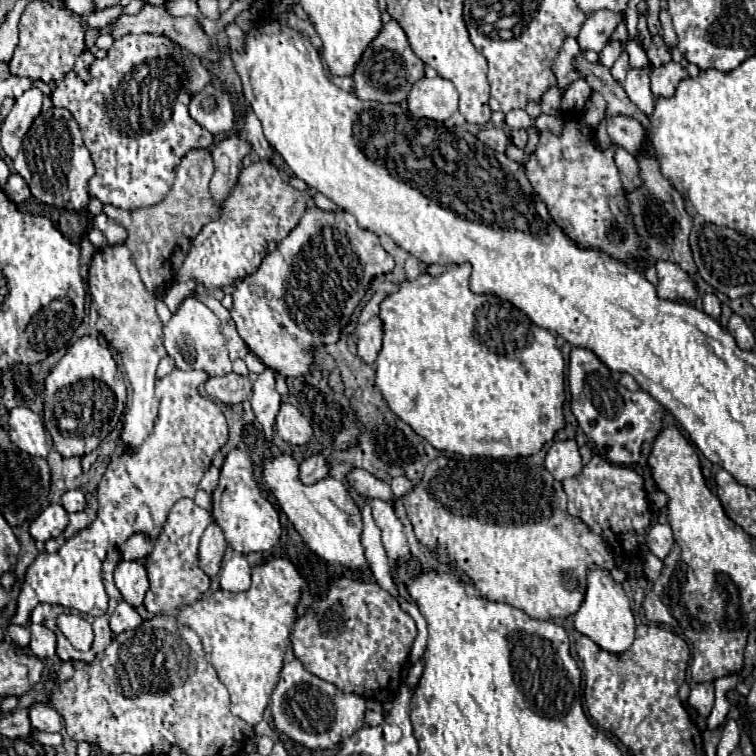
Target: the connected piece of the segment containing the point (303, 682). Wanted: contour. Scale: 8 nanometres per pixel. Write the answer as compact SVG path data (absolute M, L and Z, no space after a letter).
M293 660L281 670L271 696L271 714L275 728L293 742L309 750L333 750L363 726L365 698L341 692L337 686L307 672L299 660Z

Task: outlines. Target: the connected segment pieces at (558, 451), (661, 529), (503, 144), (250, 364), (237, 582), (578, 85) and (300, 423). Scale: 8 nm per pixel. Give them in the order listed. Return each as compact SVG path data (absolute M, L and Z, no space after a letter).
M555 440L545 456L545 466L555 480L573 478L581 472L581 456L575 440Z
M655 524L649 530L645 544L653 556L663 560L669 554L669 550L673 548L673 532L671 532L669 524Z
M481 128L479 134L477 134L477 138L479 138L483 144L487 144L489 148L497 150L497 152L505 152L505 148L507 148L507 144L509 144L509 136L507 136L507 132L501 130L501 128Z
M249 352L244 358L247 368L250 373L261 374L267 367L265 364L252 352Z
M235 554L221 570L221 588L229 592L243 592L251 584L251 566L243 554Z
M581 78L575 80L565 92L563 92L563 100L561 100L561 108L563 110L571 110L571 112L579 112L585 104L585 100L591 96L591 86Z
M291 404L281 406L277 414L277 432L285 442L297 444L297 446L307 444L313 436L311 422Z

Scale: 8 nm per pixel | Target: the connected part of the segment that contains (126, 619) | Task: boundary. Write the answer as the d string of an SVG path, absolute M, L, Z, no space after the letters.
M119 602L113 616L111 616L111 630L113 630L113 634L121 634L125 630L137 628L141 622L143 622L143 618L139 616L139 612L131 604Z

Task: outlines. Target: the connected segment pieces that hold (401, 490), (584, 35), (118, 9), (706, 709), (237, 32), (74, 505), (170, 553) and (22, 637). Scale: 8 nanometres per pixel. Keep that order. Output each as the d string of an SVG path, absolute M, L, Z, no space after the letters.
M405 476L393 478L393 480L389 480L389 484L391 484L391 490L393 490L393 494L395 494L395 496L403 496L407 490L411 490L411 488L413 488L413 482L411 482L411 480L407 480Z
M611 10L593 12L587 18L587 22L581 26L581 32L579 32L579 38L577 38L581 50L601 52L621 20L623 20L623 16L617 14L617 12L611 12Z
M111 6L111 8L105 8L105 10L99 10L99 12L93 12L91 16L85 18L85 24L89 28L97 28L97 30L103 30L109 26L109 20L113 20L113 16L119 16L123 12L123 6Z
M701 682L701 684L695 684L693 690L691 690L691 696L689 696L689 706L695 708L699 714L703 716L709 716L711 708L713 708L713 682Z
M227 24L227 26L223 28L223 32L227 34L229 48L231 48L233 52L243 52L243 50L245 50L245 36L247 36L245 30L241 30L237 24Z
M69 490L63 494L61 504L67 512L81 512L87 508L87 500L85 500L85 492L81 490Z
M183 498L179 500L169 516L167 516L167 524L153 548L153 552L147 556L147 574L149 574L149 592L145 596L145 608L151 614L165 614L165 612L173 612L175 608L183 606L183 604L191 604L197 598L203 596L203 592L207 592L209 588L209 576L205 576L205 572L199 570L197 566L197 544L199 538L203 534L203 530L213 522L213 516L199 508L193 500Z
M11 624L11 626L9 626L9 638L11 638L11 640L17 644L17 646L25 648L25 646L29 644L29 640L31 640L31 634L29 634L29 628Z

